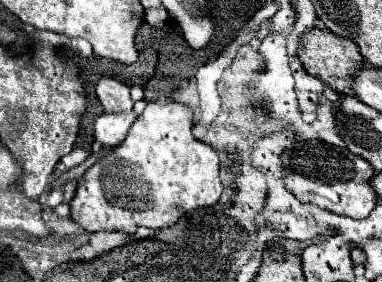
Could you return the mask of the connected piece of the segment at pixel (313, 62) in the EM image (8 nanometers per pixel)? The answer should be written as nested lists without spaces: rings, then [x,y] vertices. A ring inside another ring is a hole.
[[[311,27],[301,35],[299,45],[297,45],[297,55],[303,63],[303,67],[307,69],[307,73],[311,73],[313,77],[319,77],[321,81],[329,83],[337,93],[353,95],[349,79],[355,71],[361,69],[361,61],[363,61],[361,53],[359,53],[359,47],[355,47],[355,43],[351,43],[351,41],[343,39],[341,35],[335,35],[331,31]]]

